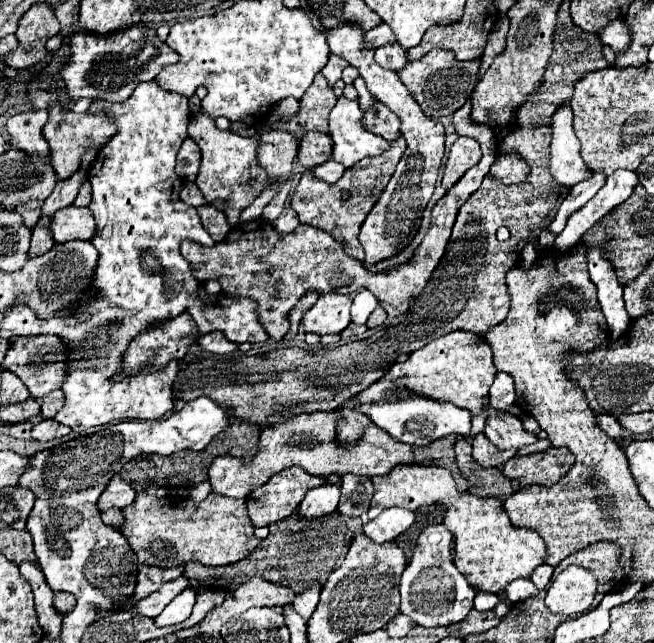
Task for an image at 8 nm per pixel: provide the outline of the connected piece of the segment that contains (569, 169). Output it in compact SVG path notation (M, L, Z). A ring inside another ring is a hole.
M570 106L558 108L552 120L552 158L550 158L550 172L558 184L574 186L592 176L588 172L582 156L580 144L574 136L572 128L572 110Z

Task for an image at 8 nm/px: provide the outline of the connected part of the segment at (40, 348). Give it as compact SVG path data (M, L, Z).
M22 336L10 344L2 368L14 372L26 384L32 398L42 398L50 390L62 386L64 380L62 372L66 370L66 348L62 346L62 340L58 340L58 336L28 336L28 338Z

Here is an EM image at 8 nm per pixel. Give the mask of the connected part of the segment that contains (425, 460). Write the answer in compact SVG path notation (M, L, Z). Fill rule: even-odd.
M456 434L444 436L440 440L434 440L428 446L414 448L414 456L416 456L416 462L422 466L440 466L440 468L450 470L456 480L458 492L468 492L468 482L462 478L456 458L454 458L454 442L456 442Z

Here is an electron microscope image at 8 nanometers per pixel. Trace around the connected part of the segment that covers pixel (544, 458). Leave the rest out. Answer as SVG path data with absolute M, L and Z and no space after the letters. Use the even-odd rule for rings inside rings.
M550 446L544 452L514 456L504 464L504 474L510 480L518 480L520 486L554 486L566 476L574 464L574 454L566 452L564 446Z

